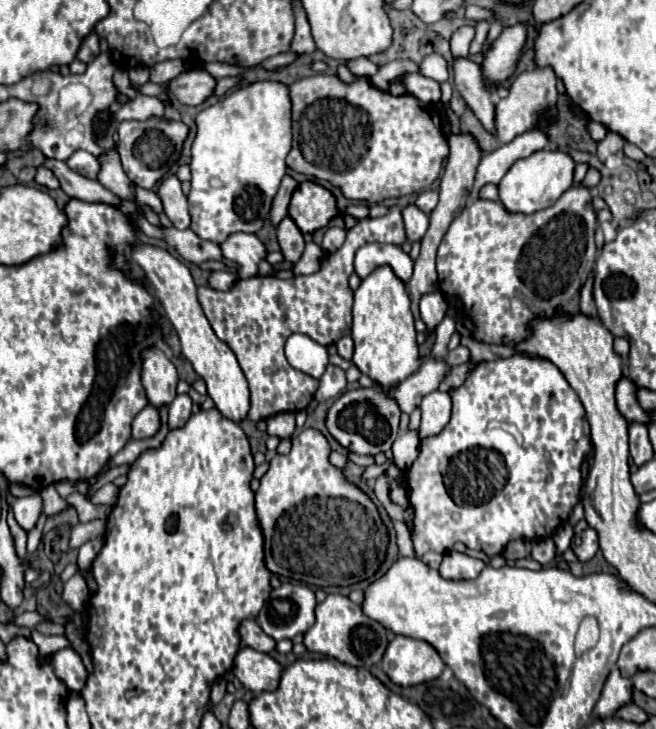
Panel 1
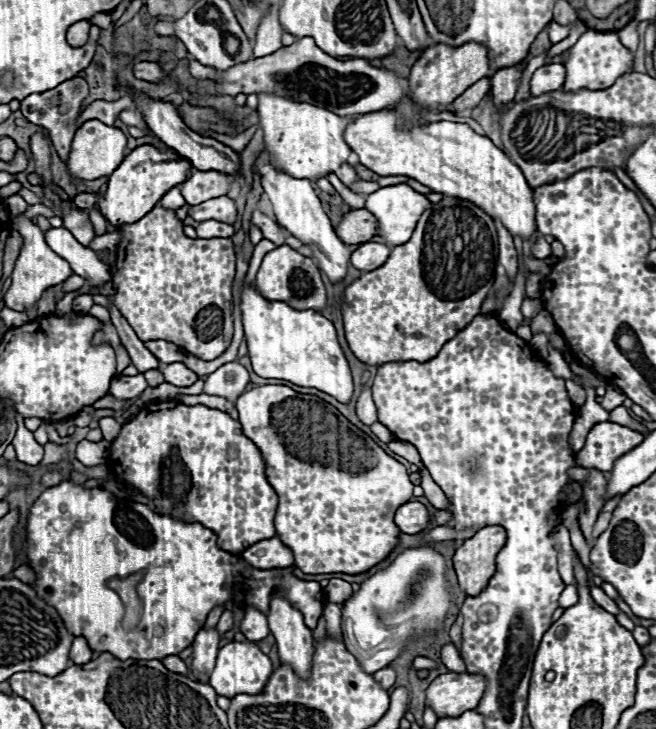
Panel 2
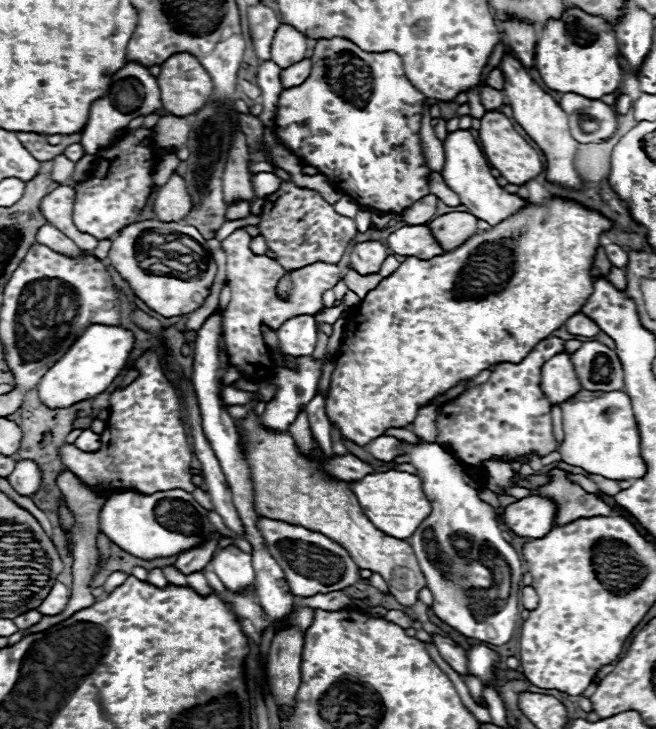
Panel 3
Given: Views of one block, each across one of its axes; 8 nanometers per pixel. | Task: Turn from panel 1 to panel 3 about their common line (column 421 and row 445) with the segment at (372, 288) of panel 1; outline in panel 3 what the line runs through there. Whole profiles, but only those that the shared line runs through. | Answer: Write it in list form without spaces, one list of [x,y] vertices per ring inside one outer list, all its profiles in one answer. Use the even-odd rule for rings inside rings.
[[[554,198],[548,208],[532,206],[532,212],[528,214],[528,218],[522,220],[522,224],[512,224],[512,226],[498,224],[492,230],[474,234],[462,246],[458,246],[458,248],[454,248],[454,250],[450,250],[450,252],[446,252],[442,256],[436,256],[436,258],[430,258],[430,260],[420,260],[416,256],[408,256],[388,278],[384,278],[374,290],[370,290],[366,294],[366,298],[362,300],[360,308],[356,308],[356,310],[352,310],[348,314],[346,338],[344,338],[344,342],[342,342],[338,354],[336,354],[338,364],[336,364],[336,368],[332,372],[330,388],[328,388],[328,394],[324,398],[324,402],[326,402],[324,408],[326,408],[326,416],[328,416],[330,424],[334,424],[340,430],[340,436],[344,440],[350,440],[350,442],[354,442],[358,446],[366,446],[368,442],[372,442],[372,438],[378,438],[388,428],[404,428],[404,426],[412,424],[420,408],[424,408],[436,396],[440,396],[446,390],[454,388],[462,380],[474,378],[476,374],[480,374],[482,370],[490,368],[492,364],[522,362],[528,356],[528,352],[536,346],[536,342],[540,342],[546,336],[550,336],[570,316],[574,316],[574,314],[578,314],[582,310],[584,302],[592,294],[592,274],[590,274],[590,268],[592,268],[592,260],[594,260],[594,250],[598,246],[598,236],[604,230],[608,230],[610,226],[612,226],[612,222],[606,220],[602,214],[590,212],[590,210],[582,208],[580,204],[576,204],[576,202]]]

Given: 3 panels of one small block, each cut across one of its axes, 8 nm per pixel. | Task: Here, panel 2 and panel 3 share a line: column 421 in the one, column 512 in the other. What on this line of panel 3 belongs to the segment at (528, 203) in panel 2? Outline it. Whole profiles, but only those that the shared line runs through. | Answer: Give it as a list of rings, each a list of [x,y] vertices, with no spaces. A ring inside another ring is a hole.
[[[486,110],[486,114],[480,118],[480,130],[478,130],[478,142],[482,146],[482,152],[492,168],[496,168],[508,182],[512,184],[524,184],[532,178],[536,178],[544,170],[544,162],[538,150],[534,150],[512,126],[510,118],[506,118],[498,110]]]

